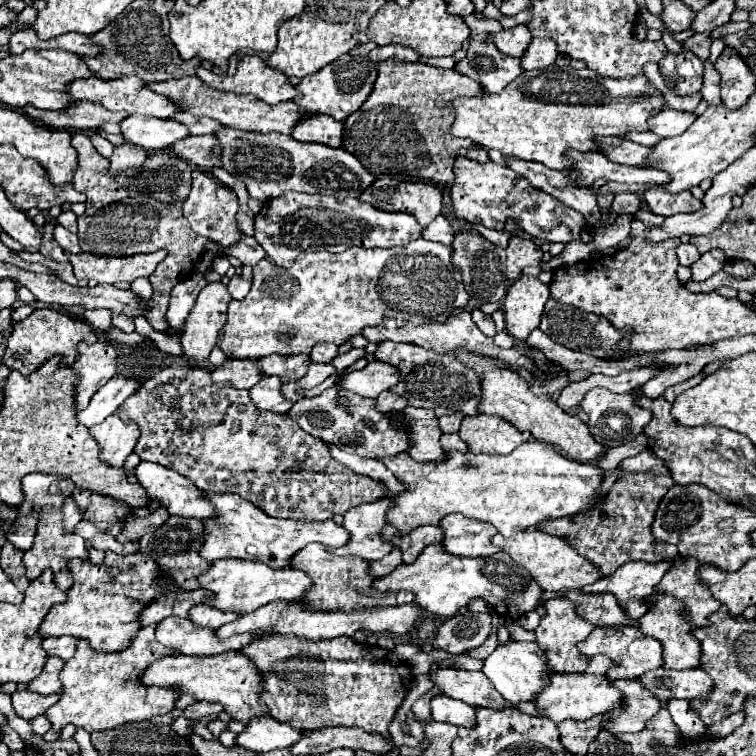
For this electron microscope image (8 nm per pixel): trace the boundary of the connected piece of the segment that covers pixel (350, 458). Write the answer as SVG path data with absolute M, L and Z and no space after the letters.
M330 446L330 452L332 452L332 458L336 458L340 464L344 464L346 468L350 468L352 472L364 474L364 476L370 476L370 478L374 478L374 480L384 482L392 494L402 494L402 492L406 490L406 486L400 484L400 482L394 478L394 474L392 474L380 460L360 458L360 456L354 456L354 454L336 450L336 446Z

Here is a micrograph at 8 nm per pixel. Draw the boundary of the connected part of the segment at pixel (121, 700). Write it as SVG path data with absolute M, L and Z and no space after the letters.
M156 626L140 628L136 642L132 642L132 646L128 650L122 650L120 654L100 654L92 650L86 640L80 640L74 658L70 658L60 672L60 680L64 684L62 698L46 712L48 720L52 722L52 730L62 730L66 724L74 724L76 728L98 732L116 728L126 722L150 720L152 716L172 712L176 708L176 700L180 698L180 692L176 688L140 684L140 676L152 662L176 654L176 650L168 650L166 646L160 646L160 642L156 642L154 630Z

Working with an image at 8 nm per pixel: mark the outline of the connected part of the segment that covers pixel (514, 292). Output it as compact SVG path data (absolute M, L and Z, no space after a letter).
M522 276L518 282L514 282L504 300L508 334L512 334L516 340L526 340L528 334L538 328L548 298L548 286L534 276Z

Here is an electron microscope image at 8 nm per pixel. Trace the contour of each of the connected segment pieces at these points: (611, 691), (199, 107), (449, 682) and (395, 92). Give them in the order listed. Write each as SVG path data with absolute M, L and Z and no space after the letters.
M596 656L596 658L590 658L586 674L552 674L552 682L546 686L546 690L540 690L540 698L536 698L540 712L558 724L568 718L570 720L588 720L598 714L620 710L624 694L618 688L614 688L612 682L608 680L610 668L612 668L610 658Z
M186 76L180 80L168 80L168 82L154 82L148 84L150 90L156 90L158 94L176 98L176 102L180 98L184 98L184 102L188 102L188 112L192 114L200 114L200 116L208 116L218 120L222 126L230 126L230 128L238 128L238 130L248 130L248 132L258 132L258 134L268 134L268 132L278 132L278 134L292 134L294 126L304 120L306 116L310 116L308 110L296 106L294 102L280 102L276 106L270 106L258 98L254 98L252 94L234 94L234 92L220 92L214 90L210 86L206 86L200 78L196 76Z
M440 668L438 672L430 674L434 684L450 698L458 698L474 708L492 708L502 710L508 706L496 688L482 672L468 672L468 670L454 670L454 668Z
M386 60L380 62L380 74L368 102L356 114L350 114L344 120L344 150L356 156L366 170L374 176L402 176L406 180L428 180L438 184L450 184L454 180L454 160L460 148L478 148L472 140L454 138L450 128L454 124L454 98L458 96L480 96L484 88L480 82L460 74L458 70L442 70L420 62L402 62L402 60Z

